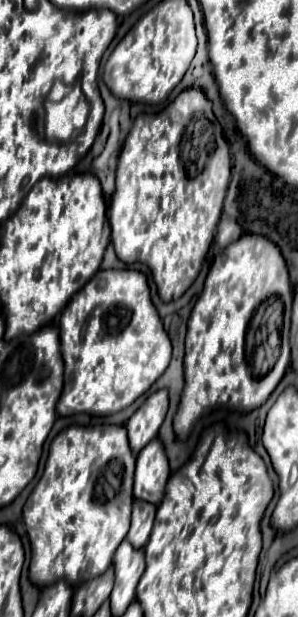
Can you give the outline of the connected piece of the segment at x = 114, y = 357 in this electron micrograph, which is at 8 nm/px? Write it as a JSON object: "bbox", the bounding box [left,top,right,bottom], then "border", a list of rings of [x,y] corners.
{"bbox":[57,270,171,416],"border":[[[101,270],[73,296],[69,308],[59,320],[61,356],[65,362],[65,386],[57,402],[59,416],[73,416],[73,412],[87,412],[97,416],[115,414],[131,406],[143,396],[153,382],[165,372],[171,362],[171,340],[161,324],[161,318],[151,302],[147,278],[137,270]]]}

